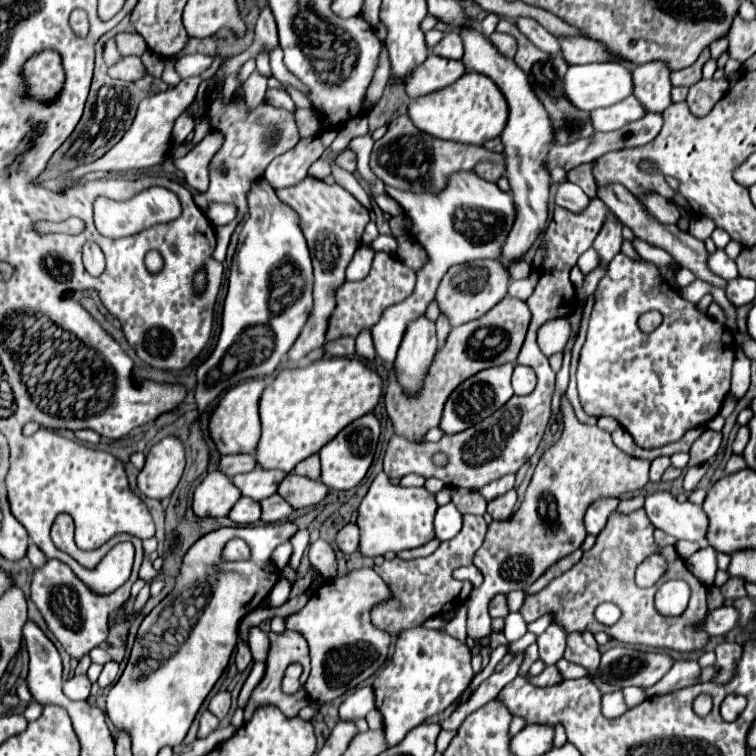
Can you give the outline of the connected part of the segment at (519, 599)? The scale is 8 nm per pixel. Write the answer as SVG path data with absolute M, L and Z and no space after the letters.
M512 591L507 595L508 606L510 612L519 611L525 599L524 591Z

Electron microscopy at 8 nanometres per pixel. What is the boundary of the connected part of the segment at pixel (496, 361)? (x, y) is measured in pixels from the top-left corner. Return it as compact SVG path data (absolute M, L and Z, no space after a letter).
M504 297L496 307L492 307L484 317L464 323L460 327L454 327L446 339L446 345L436 353L434 363L428 371L428 377L424 381L422 393L416 399L404 397L400 385L396 383L394 370L389 372L388 389L386 389L386 411L392 419L394 433L412 441L420 443L424 433L428 429L440 425L440 417L444 411L444 401L448 401L452 389L466 381L468 377L476 375L482 369L494 367L494 365L504 365L508 361L516 361L520 347L526 337L526 329L530 323L530 309L524 301L520 299L510 299Z

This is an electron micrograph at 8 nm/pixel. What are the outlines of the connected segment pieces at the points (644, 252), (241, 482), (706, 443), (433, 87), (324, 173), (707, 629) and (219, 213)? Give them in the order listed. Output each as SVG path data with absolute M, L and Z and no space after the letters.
M634 237L634 249L638 251L638 255L642 257L642 259L646 259L646 261L652 261L652 263L656 263L658 267L662 267L662 265L674 265L676 261L670 257L670 253L666 253L664 249L660 249L660 247L654 247L654 245L648 245L648 241L640 241L640 237Z
M256 467L250 473L242 473L238 477L232 477L232 481L242 491L242 495L246 495L254 501L262 501L262 499L276 493L278 483L284 477L286 477L286 473L282 473L282 471L268 471L268 469Z
M706 429L692 445L690 449L690 461L688 461L688 467L694 467L694 465L700 465L704 461L708 461L710 457L714 457L720 449L720 443L722 443L722 433L718 431L712 431L712 429Z
M430 53L428 59L408 75L406 93L414 99L424 97L428 93L434 93L434 91L440 91L440 89L452 85L464 73L466 73L466 69L464 69L462 61L442 59L434 53Z
M318 159L318 161L314 161L314 165L308 169L308 175L316 177L316 179L324 179L324 177L328 177L328 175L330 175L330 167L328 167L328 163L326 163L326 161Z
M722 605L718 609L710 609L710 613L704 615L704 621L698 621L694 629L704 629L704 633L708 633L710 637L716 637L734 629L736 621L738 621L736 609L730 605Z
M210 205L208 207L208 219L212 221L212 225L214 227L218 227L218 225L226 225L226 223L230 223L232 219L236 217L236 207L232 205Z

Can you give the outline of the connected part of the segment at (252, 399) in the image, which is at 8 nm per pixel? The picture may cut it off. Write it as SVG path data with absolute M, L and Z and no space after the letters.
M248 379L232 387L218 403L210 417L210 435L216 443L216 449L222 455L232 453L254 453L260 439L260 417L258 417L258 401L262 391L266 389L264 379Z

